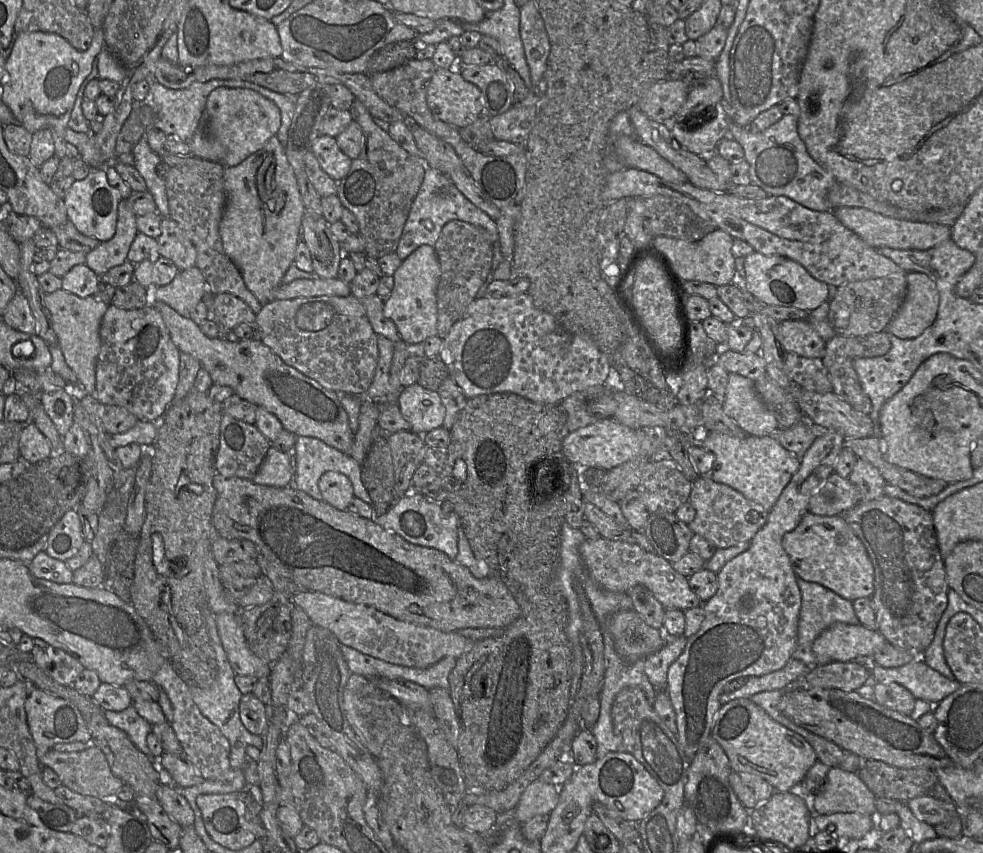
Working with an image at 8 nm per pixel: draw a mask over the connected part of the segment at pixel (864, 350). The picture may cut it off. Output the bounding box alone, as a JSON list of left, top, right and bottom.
[822,331,891,415]

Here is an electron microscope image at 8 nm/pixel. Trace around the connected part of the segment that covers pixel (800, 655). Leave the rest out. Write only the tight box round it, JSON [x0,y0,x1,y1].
[792,575,860,668]

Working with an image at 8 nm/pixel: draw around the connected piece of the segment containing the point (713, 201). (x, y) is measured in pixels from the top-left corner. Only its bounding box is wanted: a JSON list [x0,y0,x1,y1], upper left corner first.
[601,168,904,287]

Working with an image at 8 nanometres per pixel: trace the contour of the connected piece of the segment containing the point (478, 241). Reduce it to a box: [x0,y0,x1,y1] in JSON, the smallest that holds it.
[434,220,493,338]

